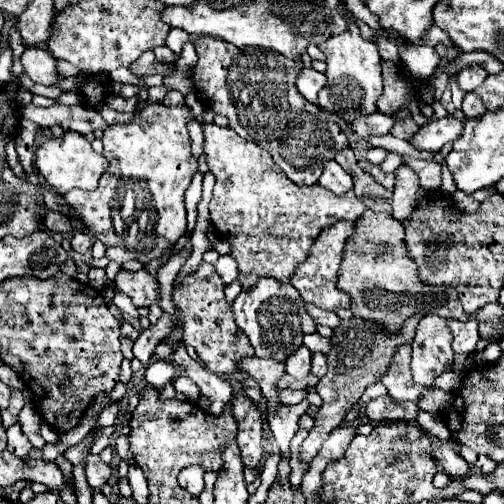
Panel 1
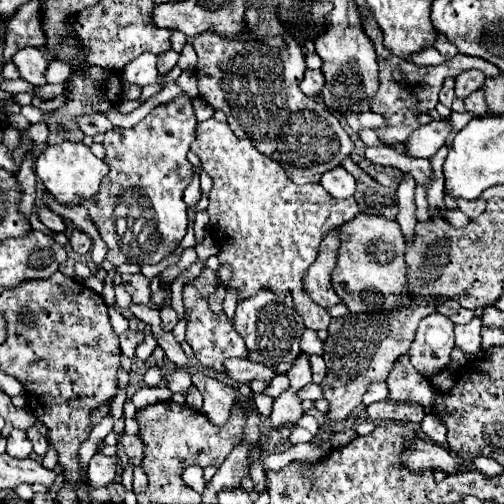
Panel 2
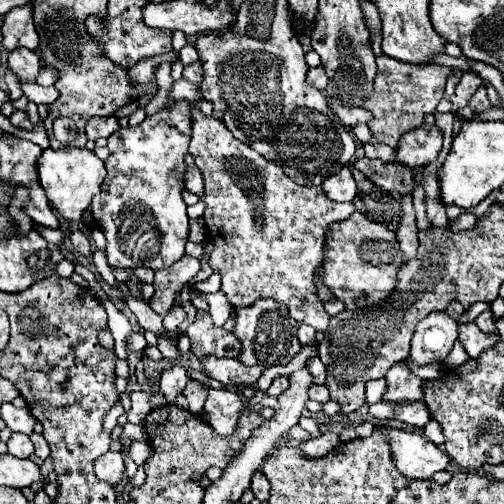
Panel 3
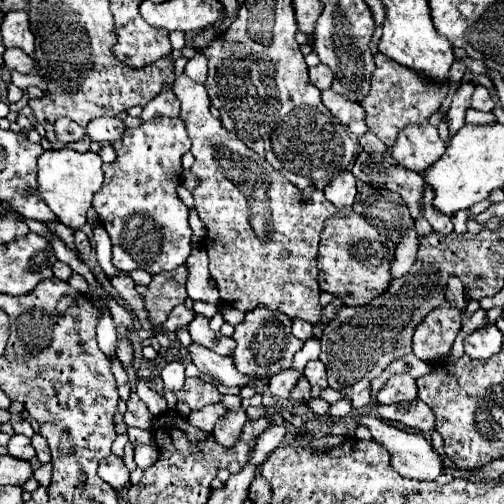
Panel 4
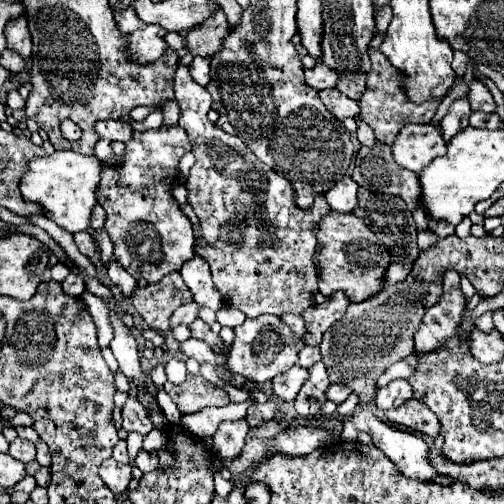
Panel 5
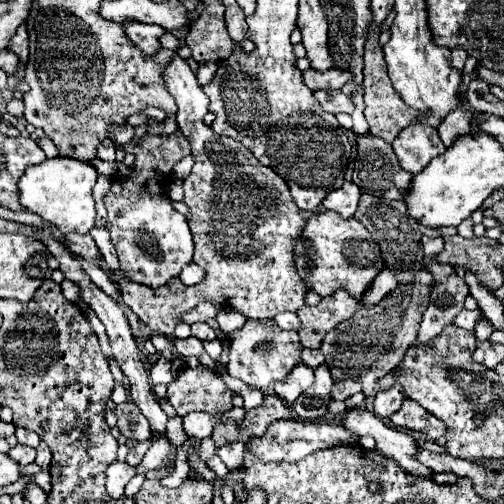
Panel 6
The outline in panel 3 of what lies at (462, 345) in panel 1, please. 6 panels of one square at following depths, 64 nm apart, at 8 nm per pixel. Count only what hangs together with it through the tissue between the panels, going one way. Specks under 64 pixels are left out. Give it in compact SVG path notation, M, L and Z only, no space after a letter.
M468 322L468 324L460 324L460 336L458 336L458 340L464 344L466 354L470 358L478 358L488 348L494 348L498 344L500 336L498 336L498 332L486 334L474 322Z

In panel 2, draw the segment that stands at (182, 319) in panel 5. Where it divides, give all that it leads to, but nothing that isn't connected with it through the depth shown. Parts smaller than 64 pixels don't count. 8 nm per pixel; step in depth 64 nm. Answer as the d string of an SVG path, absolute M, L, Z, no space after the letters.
M164 308L164 310L160 310L160 316L162 316L162 328L164 328L166 332L172 332L172 328L176 326L176 322L180 320L180 316L176 314L174 308Z

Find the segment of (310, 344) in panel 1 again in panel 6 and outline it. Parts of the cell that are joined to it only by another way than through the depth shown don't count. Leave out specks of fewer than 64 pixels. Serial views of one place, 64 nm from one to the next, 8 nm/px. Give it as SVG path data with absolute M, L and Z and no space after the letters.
M280 312L274 316L274 322L278 328L282 330L298 330L300 328L300 322L298 322L298 316L294 312Z

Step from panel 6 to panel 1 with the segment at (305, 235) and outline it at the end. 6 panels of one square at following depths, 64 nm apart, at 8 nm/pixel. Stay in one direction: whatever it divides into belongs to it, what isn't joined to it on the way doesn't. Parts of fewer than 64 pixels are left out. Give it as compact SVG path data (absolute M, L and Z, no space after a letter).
M366 210L358 220L354 234L346 240L344 258L338 270L336 288L350 296L350 310L354 316L366 320L380 320L388 328L400 328L404 320L416 312L422 316L436 314L442 318L470 320L470 314L462 310L458 294L452 288L426 286L416 280L416 264L410 260L404 246L404 226L390 214L376 214Z

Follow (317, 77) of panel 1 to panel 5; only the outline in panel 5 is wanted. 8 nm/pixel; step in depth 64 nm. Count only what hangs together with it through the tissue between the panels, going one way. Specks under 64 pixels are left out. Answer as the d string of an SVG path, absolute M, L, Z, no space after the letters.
M316 64L310 70L304 70L306 74L306 84L312 86L314 90L326 90L326 88L336 88L338 82L338 72L328 68L326 64Z

